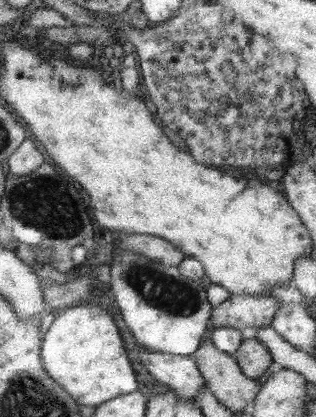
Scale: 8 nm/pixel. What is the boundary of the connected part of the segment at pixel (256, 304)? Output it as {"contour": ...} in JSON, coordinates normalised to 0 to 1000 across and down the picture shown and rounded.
{"contour":[[[839,703],[728,707],[671,739],[671,789],[715,782],[750,796],[775,796],[782,787],[839,787],[883,743],[883,734],[889,724],[864,719]]]}

